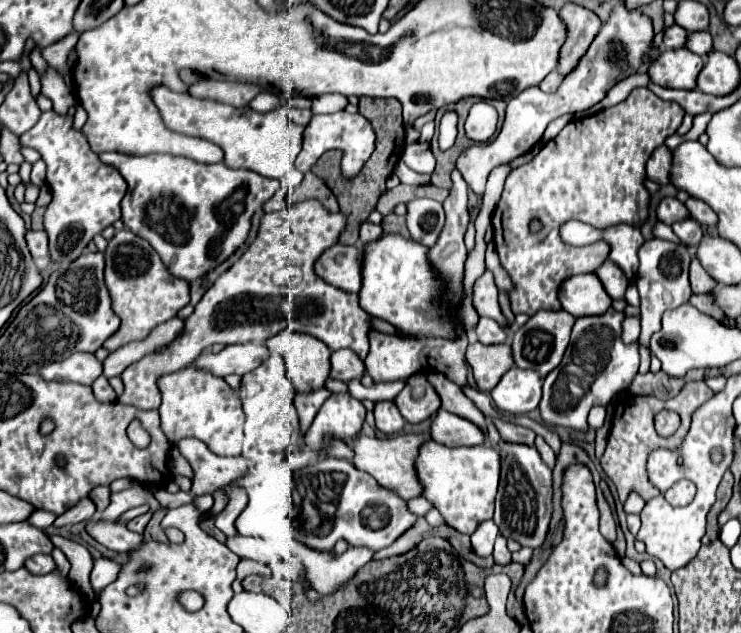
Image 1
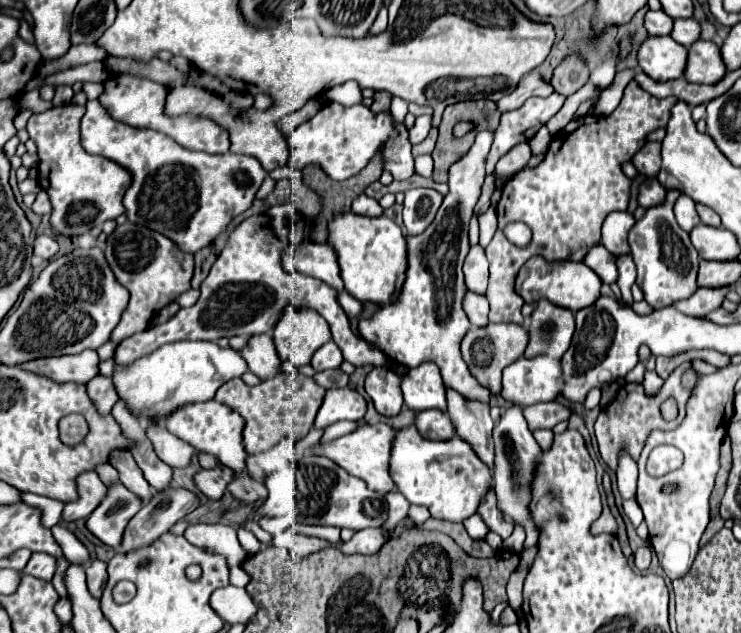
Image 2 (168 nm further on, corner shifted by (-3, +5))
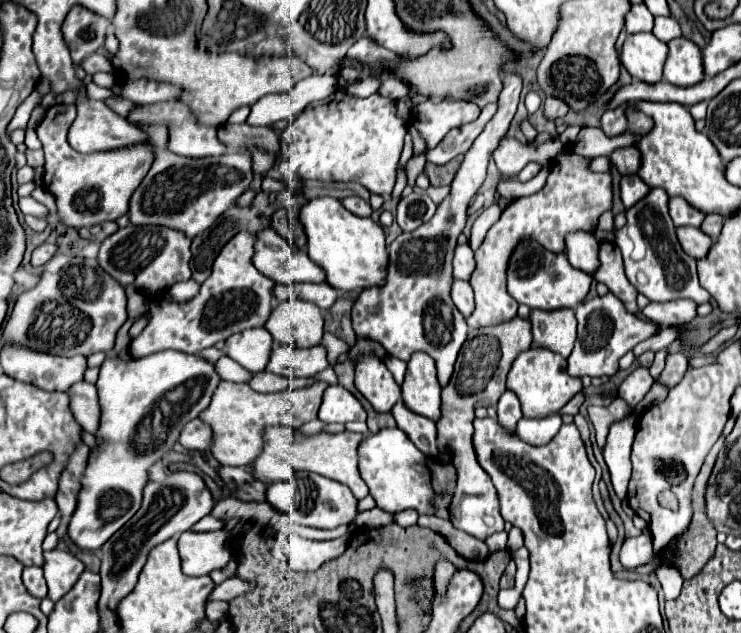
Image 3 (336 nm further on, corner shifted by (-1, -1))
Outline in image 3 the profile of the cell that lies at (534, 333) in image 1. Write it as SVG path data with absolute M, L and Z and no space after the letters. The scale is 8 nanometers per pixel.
M572 308L534 310L530 314L534 348L548 348L568 358L576 342L576 316Z

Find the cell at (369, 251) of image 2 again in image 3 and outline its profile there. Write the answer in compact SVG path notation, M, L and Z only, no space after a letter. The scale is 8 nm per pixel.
M318 196L308 200L298 214L306 232L308 256L326 272L326 282L344 292L362 290L382 284L386 278L386 242L380 224L372 218L358 218L348 212L340 200L332 196Z

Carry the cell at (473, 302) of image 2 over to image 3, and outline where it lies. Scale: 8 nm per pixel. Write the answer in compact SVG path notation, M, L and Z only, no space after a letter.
M454 280L450 296L452 296L452 302L456 304L456 308L464 316L470 316L470 312L474 310L474 294L470 292L470 284L466 280Z

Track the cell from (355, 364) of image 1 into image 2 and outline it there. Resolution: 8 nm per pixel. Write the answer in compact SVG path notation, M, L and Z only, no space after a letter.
M328 342L326 346L322 346L314 358L312 358L312 368L316 370L330 370L330 368L340 368L340 364L344 362L344 356L342 356L342 350L334 344L334 342Z

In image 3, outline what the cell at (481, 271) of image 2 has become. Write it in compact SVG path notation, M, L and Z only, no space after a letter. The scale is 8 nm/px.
M468 244L456 246L452 266L454 266L454 272L452 272L454 278L460 278L460 280L470 278L470 272L474 272L474 252Z

